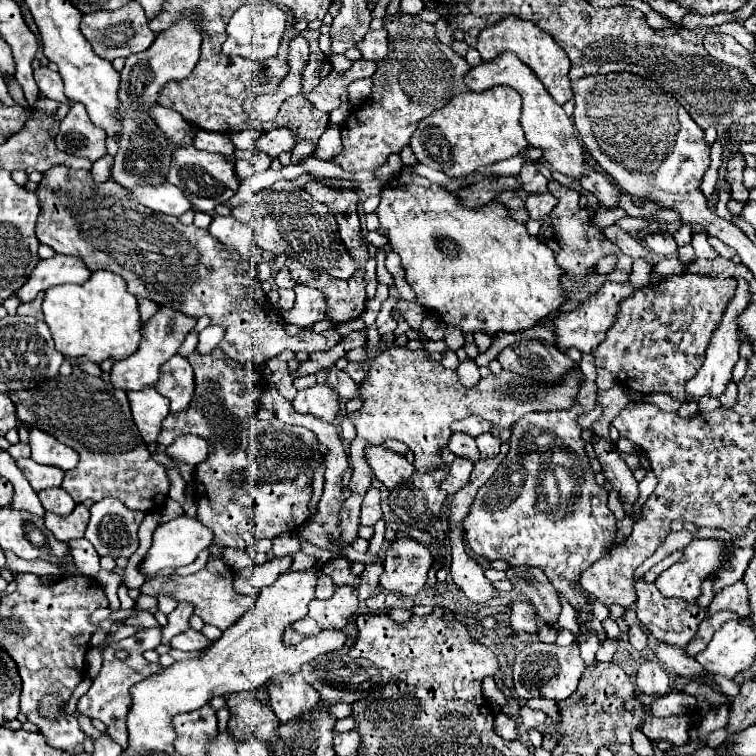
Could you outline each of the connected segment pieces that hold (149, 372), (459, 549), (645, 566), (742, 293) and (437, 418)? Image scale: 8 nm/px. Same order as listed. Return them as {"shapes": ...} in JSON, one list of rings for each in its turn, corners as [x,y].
{"shapes":[[[[159,306],[157,314],[153,314],[149,318],[149,322],[143,324],[143,328],[141,328],[141,344],[139,344],[139,350],[133,356],[129,356],[129,358],[113,364],[111,384],[115,388],[121,388],[121,390],[141,390],[145,386],[153,386],[157,382],[161,364],[165,364],[171,356],[177,354],[179,346],[183,344],[187,332],[193,330],[195,322],[197,322],[197,318],[185,316],[183,312],[177,312],[171,306]]],[[[455,526],[449,530],[449,546],[451,546],[451,570],[449,570],[451,580],[465,592],[465,596],[477,604],[497,598],[499,590],[495,590],[495,586],[485,578],[479,562],[465,552],[461,528]]],[[[689,530],[671,532],[671,534],[665,538],[665,542],[657,548],[657,552],[655,552],[651,558],[647,558],[647,560],[635,570],[635,580],[639,580],[639,576],[643,576],[645,572],[649,572],[651,566],[655,566],[657,562],[661,562],[661,560],[663,560],[665,556],[669,556],[671,552],[675,552],[675,550],[683,550],[691,540],[693,540],[693,534],[691,534]]],[[[737,278],[737,282],[739,282],[739,286],[737,286],[737,292],[735,292],[735,298],[729,302],[729,306],[727,306],[727,310],[723,314],[721,328],[717,328],[713,332],[713,336],[711,336],[711,346],[707,348],[707,356],[705,356],[703,366],[699,368],[697,376],[687,380],[687,384],[685,384],[685,390],[687,390],[687,394],[693,400],[699,400],[701,396],[715,396],[715,398],[719,398],[725,392],[725,388],[727,388],[727,384],[731,380],[733,366],[739,360],[739,346],[741,346],[741,342],[739,342],[739,336],[737,336],[737,314],[741,314],[747,308],[751,292],[749,292],[749,282],[747,280]]],[[[391,346],[371,362],[369,374],[359,386],[359,392],[363,396],[363,408],[359,412],[347,414],[347,418],[355,424],[357,430],[357,436],[349,446],[349,460],[353,468],[349,490],[363,496],[371,486],[373,474],[365,460],[367,444],[383,444],[387,438],[401,440],[415,454],[413,466],[419,472],[425,472],[431,468],[439,468],[443,464],[439,448],[447,446],[451,436],[449,426],[455,420],[463,420],[467,416],[481,416],[491,424],[509,428],[509,424],[513,424],[527,412],[571,408],[581,384],[581,372],[569,372],[569,376],[565,376],[565,380],[559,386],[541,388],[541,384],[533,384],[527,378],[523,380],[523,376],[519,374],[503,370],[499,376],[489,374],[487,378],[481,378],[477,388],[467,390],[459,384],[455,370],[447,370],[441,366],[441,362],[431,360],[425,350]]]]}

